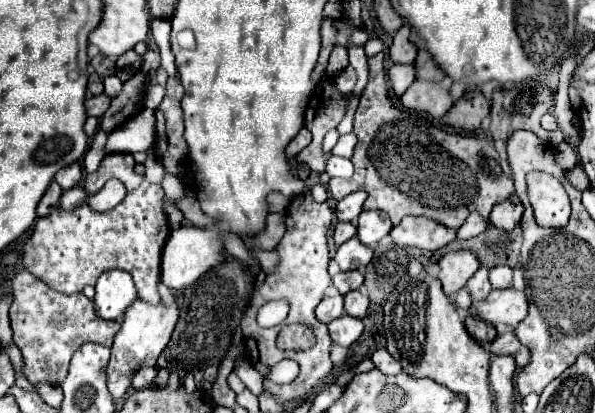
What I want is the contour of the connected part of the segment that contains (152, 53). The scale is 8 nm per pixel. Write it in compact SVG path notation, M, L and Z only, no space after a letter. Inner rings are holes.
M151 47L143 55L143 73L149 73L151 69L159 69L159 49L157 47Z

